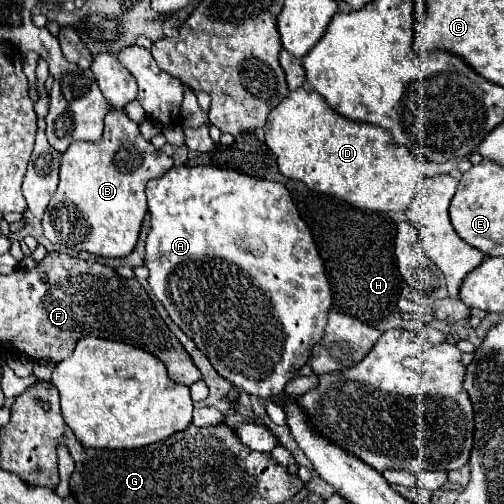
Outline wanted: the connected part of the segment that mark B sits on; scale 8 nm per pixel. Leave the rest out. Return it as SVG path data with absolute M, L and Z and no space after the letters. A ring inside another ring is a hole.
M110 109L108 115L104 117L104 135L100 141L96 141L96 143L76 141L62 155L60 183L46 207L44 219L42 219L44 235L52 243L64 243L78 251L88 251L88 253L94 253L100 257L126 257L136 247L138 233L140 233L144 215L148 211L144 187L150 179L162 177L172 165L174 165L172 157L158 151L150 141L146 141L140 135L136 121L132 121L124 111Z

